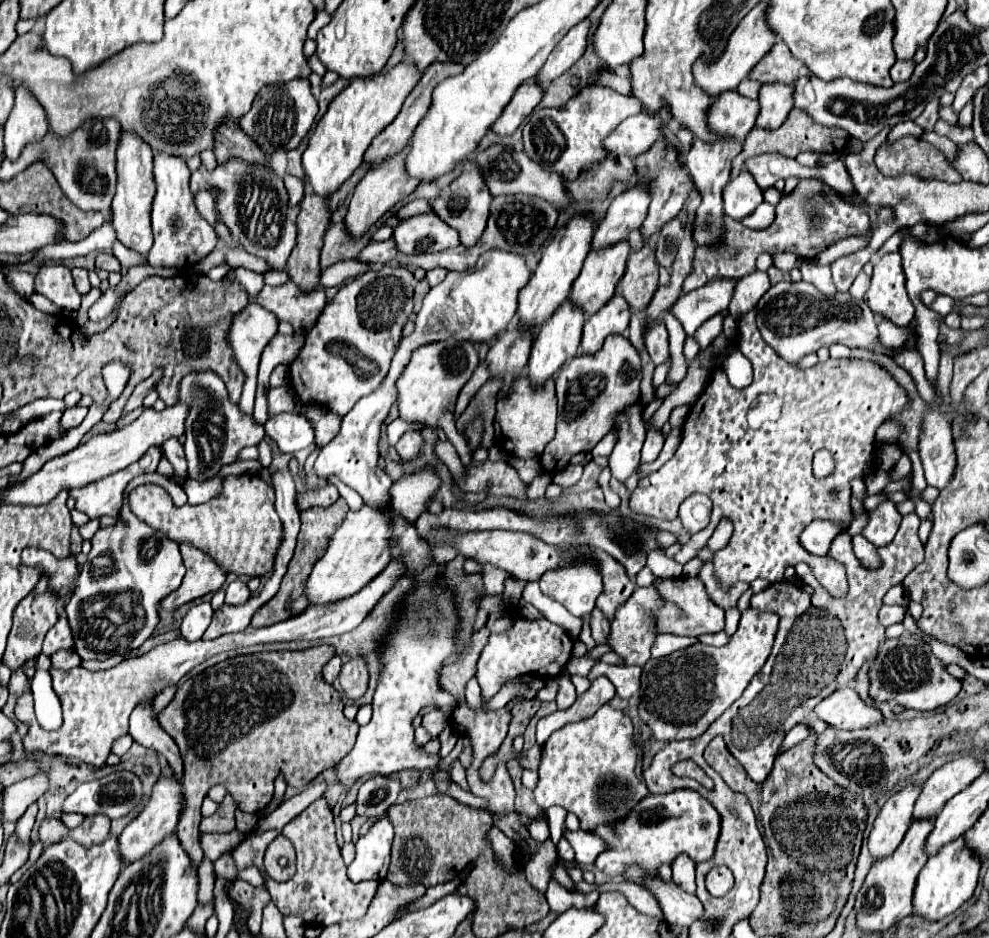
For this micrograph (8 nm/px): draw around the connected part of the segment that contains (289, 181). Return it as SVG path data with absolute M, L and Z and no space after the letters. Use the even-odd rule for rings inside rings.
M286 174L284 176L284 184L286 184L286 190L290 194L290 208L296 208L300 204L300 200L304 198L304 186L306 186L306 182Z

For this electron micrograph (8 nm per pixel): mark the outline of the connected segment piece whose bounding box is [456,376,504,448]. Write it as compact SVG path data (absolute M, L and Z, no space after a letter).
M494 376L490 378L472 398L470 406L466 408L466 412L456 420L458 430L464 430L464 424L470 422L470 418L476 416L484 416L484 436L482 436L482 446L490 448L494 444L494 428L492 428L492 420L494 420L494 406L496 406L496 396L504 386L504 378L502 376Z

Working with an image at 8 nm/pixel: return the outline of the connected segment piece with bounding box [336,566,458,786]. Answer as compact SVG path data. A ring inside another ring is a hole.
M434 566L434 570L430 570L430 574L414 574L414 580L418 582L418 588L414 594L410 594L404 612L398 618L398 624L394 626L394 630L388 634L388 638L384 640L384 646L380 650L382 656L382 676L372 700L372 720L360 728L358 740L354 744L354 750L344 757L344 760L336 766L338 776L340 776L340 784L342 786L352 786L362 774L396 774L402 770L416 770L416 772L450 772L450 766L444 766L440 762L440 756L430 756L426 752L422 752L422 746L416 744L414 740L414 732L412 732L412 718L420 712L422 706L436 702L438 708L442 712L450 712L456 706L456 700L452 694L444 692L438 688L438 670L442 668L442 660L450 654L456 654L456 612L452 606L452 596L450 592L444 592L436 586L436 572L440 568Z

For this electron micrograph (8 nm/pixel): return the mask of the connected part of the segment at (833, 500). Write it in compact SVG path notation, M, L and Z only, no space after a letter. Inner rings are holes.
M750 310L742 318L738 318L734 346L752 362L754 382L748 388L738 390L728 382L724 368L714 370L704 394L690 406L690 412L682 426L682 440L678 444L678 450L660 470L640 480L638 488L632 492L630 508L634 512L656 516L660 520L674 520L678 516L680 504L690 494L702 492L714 504L712 522L708 528L704 528L690 540L692 546L682 548L680 558L684 558L686 550L690 558L696 556L696 552L706 546L718 522L722 518L730 518L734 522L734 534L730 538L730 544L724 550L714 552L714 568L718 582L722 582L724 586L732 586L740 580L750 584L756 578L780 582L788 566L806 562L812 566L816 580L832 596L844 596L848 590L844 566L828 556L808 554L800 546L798 536L804 526L816 518L850 522L850 480L866 478L874 470L874 434L878 426L888 420L888 416L904 410L908 398L904 390L894 382L894 378L872 362L852 358L826 360L818 362L812 368L796 372L796 364L782 360L774 352L774 348L766 346L766 342L762 340L756 326L756 310ZM820 448L830 450L836 460L834 474L824 480L818 480L812 474L812 456Z

